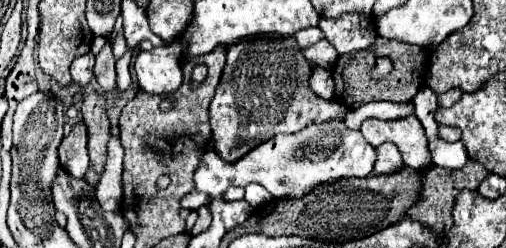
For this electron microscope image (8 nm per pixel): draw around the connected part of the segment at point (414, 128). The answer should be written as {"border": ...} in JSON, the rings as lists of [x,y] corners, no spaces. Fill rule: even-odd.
{"border":[[[416,113],[402,119],[390,119],[390,121],[366,119],[360,131],[366,137],[366,141],[370,141],[370,145],[374,147],[386,141],[394,143],[400,149],[404,163],[412,169],[426,169],[432,165],[424,127],[420,125]]]}

